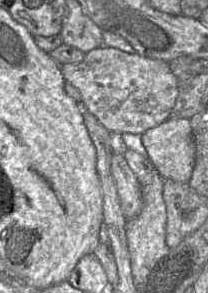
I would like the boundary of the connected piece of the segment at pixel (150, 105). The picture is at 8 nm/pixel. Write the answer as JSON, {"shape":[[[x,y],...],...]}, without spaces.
{"shape":[[[103,45],[86,53],[80,63],[61,65],[61,71],[65,82],[79,90],[82,108],[97,117],[110,132],[143,134],[158,126],[170,118],[179,92],[178,80],[171,72],[168,62]]]}

